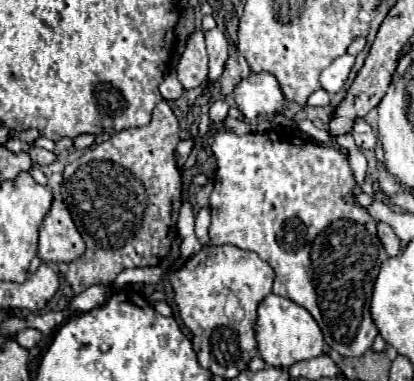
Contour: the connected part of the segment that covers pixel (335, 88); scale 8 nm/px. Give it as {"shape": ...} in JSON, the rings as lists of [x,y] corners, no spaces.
{"shape":[[[348,53],[338,57],[338,59],[334,59],[320,75],[322,89],[326,89],[330,95],[336,95],[344,87],[352,67],[354,67],[354,57],[348,55]]]}

